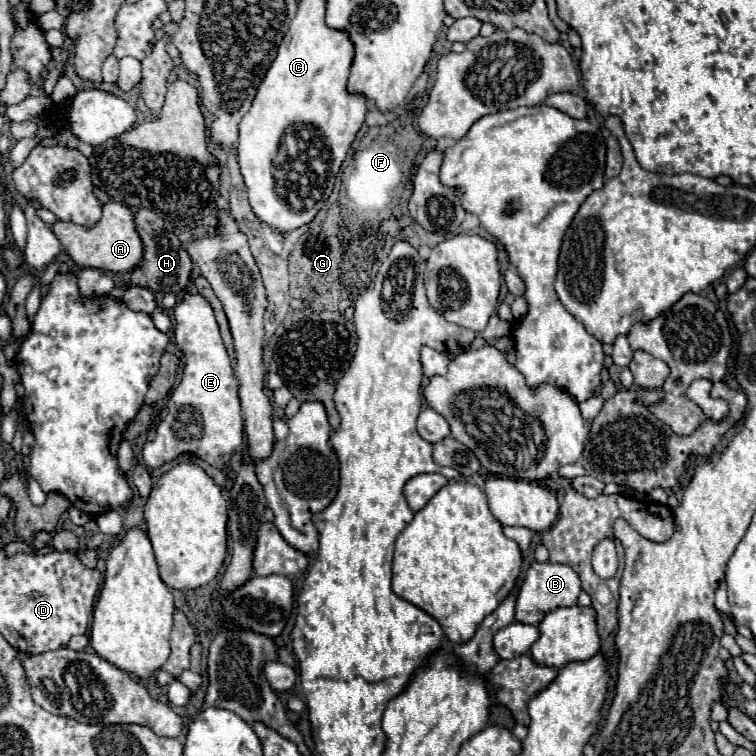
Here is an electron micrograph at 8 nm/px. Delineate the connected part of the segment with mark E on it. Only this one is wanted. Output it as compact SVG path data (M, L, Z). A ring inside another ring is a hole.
M185 294L173 310L173 336L187 356L183 378L169 396L169 414L157 426L157 438L143 446L149 468L161 468L181 454L195 454L221 470L243 444L243 416L237 396L237 378L223 346L211 304L201 294Z

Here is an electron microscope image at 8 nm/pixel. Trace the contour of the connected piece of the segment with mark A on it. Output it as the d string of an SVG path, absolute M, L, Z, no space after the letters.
M107 202L103 206L101 220L93 228L77 226L73 222L55 222L51 230L61 240L67 254L81 268L91 266L91 268L111 270L111 272L131 272L143 260L143 244L135 228L133 212L125 204L119 204L119 202Z

